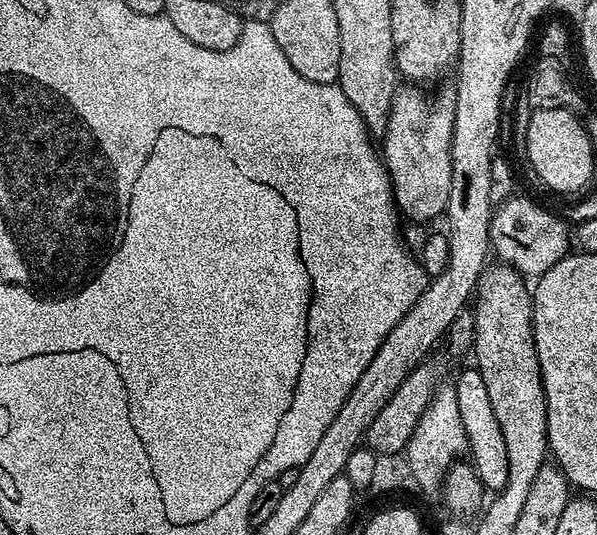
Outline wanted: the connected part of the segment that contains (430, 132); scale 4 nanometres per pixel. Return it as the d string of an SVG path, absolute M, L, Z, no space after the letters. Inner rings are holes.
M402 86L394 93L386 134L380 140L380 159L390 175L399 213L422 224L441 217L448 206L448 194L452 194L454 88L448 86L434 101L418 88Z

